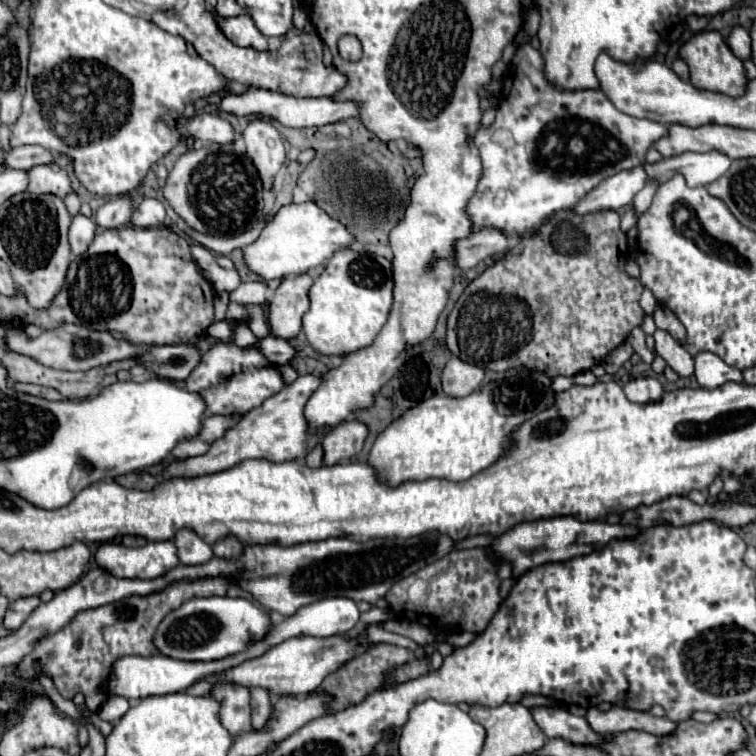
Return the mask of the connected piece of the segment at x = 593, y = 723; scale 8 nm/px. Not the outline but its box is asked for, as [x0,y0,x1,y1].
[585,706,675,736]

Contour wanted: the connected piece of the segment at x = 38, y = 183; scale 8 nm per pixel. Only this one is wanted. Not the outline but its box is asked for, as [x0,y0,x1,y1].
[27,164,73,198]

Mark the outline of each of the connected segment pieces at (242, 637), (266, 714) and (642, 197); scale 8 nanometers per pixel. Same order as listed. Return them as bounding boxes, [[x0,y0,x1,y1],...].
[[155,598,271,660],[251,688,271,730],[633,180,659,214]]

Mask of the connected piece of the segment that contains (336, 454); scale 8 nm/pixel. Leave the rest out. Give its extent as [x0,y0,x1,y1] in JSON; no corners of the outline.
[323,420,369,464]

